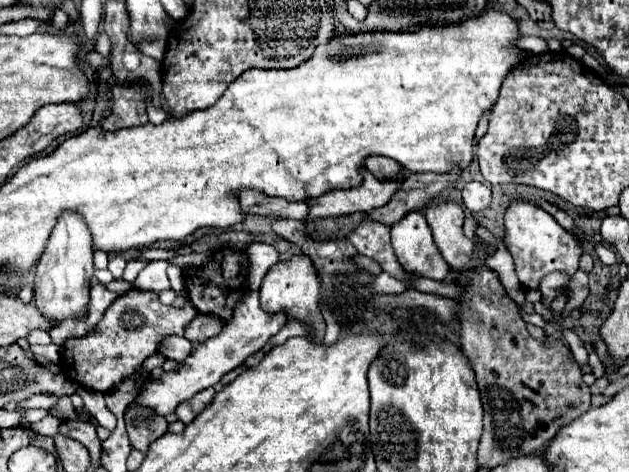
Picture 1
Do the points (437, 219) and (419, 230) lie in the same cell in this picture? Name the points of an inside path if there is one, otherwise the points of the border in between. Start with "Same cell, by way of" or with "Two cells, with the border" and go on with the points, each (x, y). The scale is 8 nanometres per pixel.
Two cells, with the border (423, 213), (428, 225), (430, 225), (434, 243), (436, 243), (437, 248), (440, 250), (442, 257), (444, 257), (448, 265), (455, 272)

